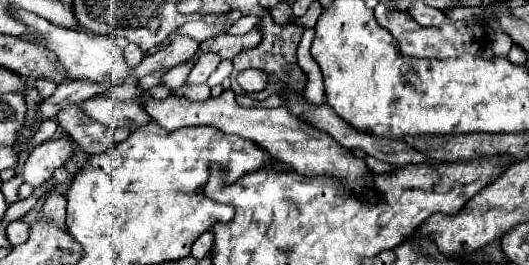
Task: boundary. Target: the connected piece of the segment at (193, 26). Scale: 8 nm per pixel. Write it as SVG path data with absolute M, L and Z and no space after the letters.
M195 18L195 20L183 24L181 28L177 28L177 30L173 32L173 36L169 36L169 44L171 44L171 40L175 40L177 36L189 36L189 38L193 38L193 40L197 40L197 42L203 42L203 40L207 40L207 38L211 38L211 36L217 36L217 34L223 32L225 28L227 28L227 26L209 26L209 24L201 22L199 18Z

